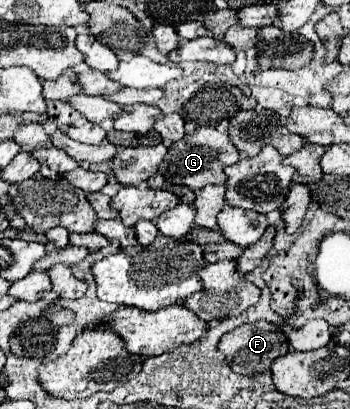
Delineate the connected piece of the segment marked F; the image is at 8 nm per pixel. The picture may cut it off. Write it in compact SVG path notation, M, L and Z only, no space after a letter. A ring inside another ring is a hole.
M262 320L262 322L244 324L240 328L234 328L234 330L226 332L218 342L218 350L226 356L226 362L230 364L230 370L234 370L236 374L254 376L254 374L260 374L260 372L268 370L272 360L278 358L278 356L284 356L290 350L290 346L288 346L288 340L286 340L284 332L280 330L280 326Z

